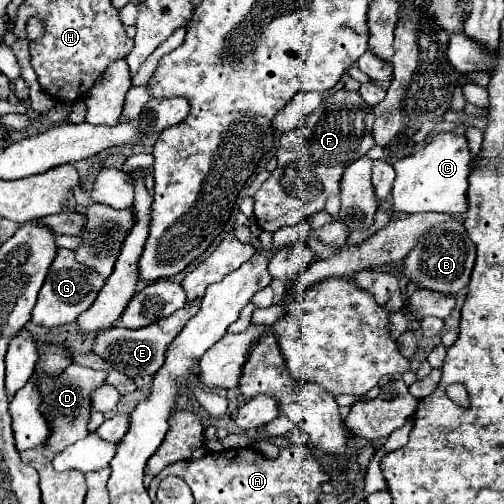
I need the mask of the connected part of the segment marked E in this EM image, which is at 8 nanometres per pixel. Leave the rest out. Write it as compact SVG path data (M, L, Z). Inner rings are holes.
M200 298L190 300L190 304L186 304L186 308L170 314L168 318L162 318L146 328L136 328L136 330L128 330L128 328L108 328L106 332L102 332L96 338L94 344L94 354L102 356L112 368L128 374L130 378L136 376L148 376L148 374L156 374L160 370L160 366L164 364L164 354L166 348L170 346L170 342L174 340L174 336L178 336L178 332L184 328L184 324L198 312L200 308Z

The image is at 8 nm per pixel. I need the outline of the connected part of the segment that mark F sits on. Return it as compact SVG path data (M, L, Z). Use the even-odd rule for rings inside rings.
M338 90L322 100L322 104L304 116L304 122L288 132L282 134L280 146L278 146L278 168L270 174L270 178L260 186L260 190L254 194L254 216L262 230L276 232L282 226L296 224L302 218L308 218L316 212L320 212L326 204L326 198L340 192L340 178L344 170L358 158L362 158L372 146L372 124L374 124L374 112L372 108L362 100L362 96L354 90Z

